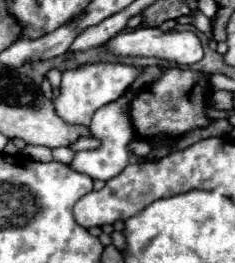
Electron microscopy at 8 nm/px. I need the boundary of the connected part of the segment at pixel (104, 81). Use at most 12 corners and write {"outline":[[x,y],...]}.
{"outline":[[89,62],[65,70],[55,108],[89,126],[121,98],[139,66]]}

